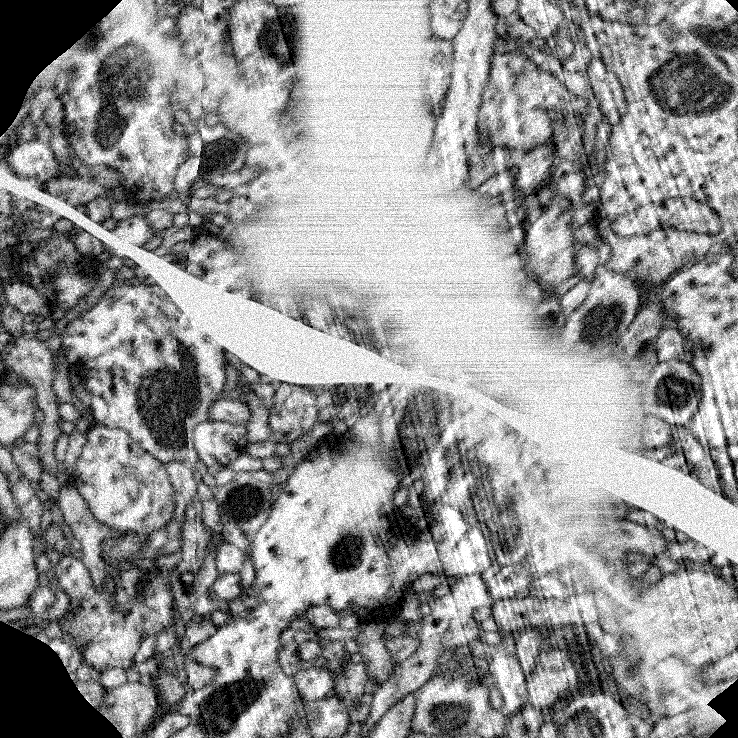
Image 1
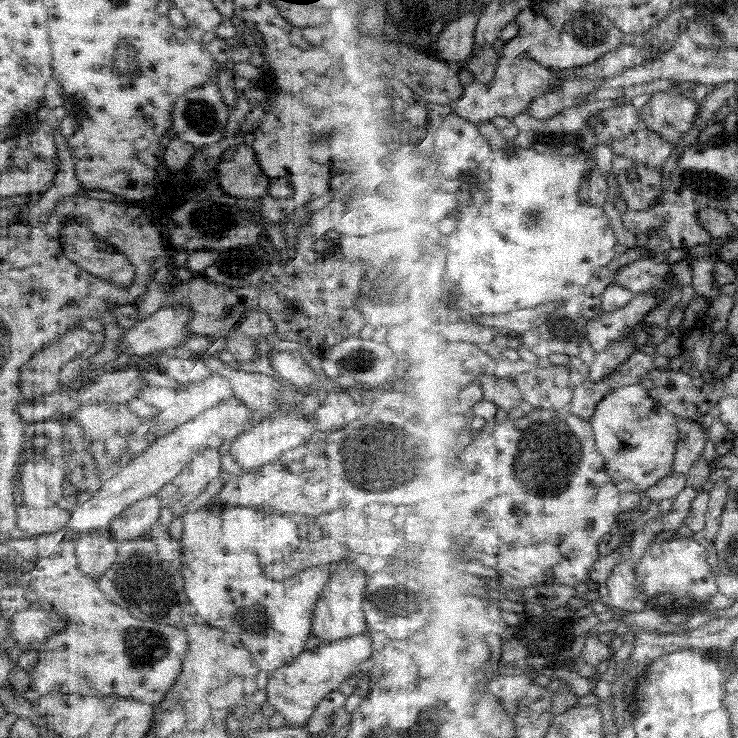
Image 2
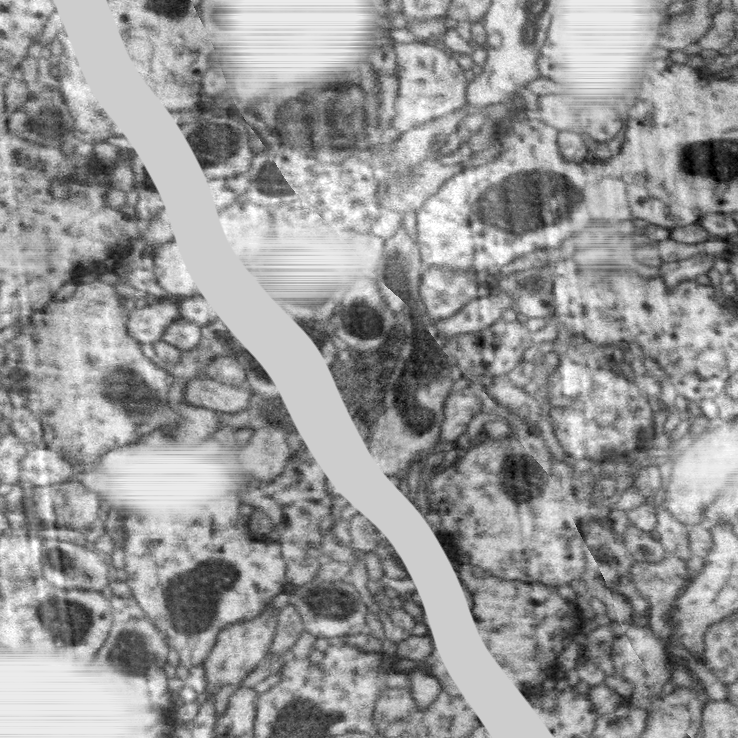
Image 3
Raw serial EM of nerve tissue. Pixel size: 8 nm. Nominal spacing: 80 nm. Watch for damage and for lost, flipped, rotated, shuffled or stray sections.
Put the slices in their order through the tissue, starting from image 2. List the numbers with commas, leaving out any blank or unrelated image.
2, 1, 3

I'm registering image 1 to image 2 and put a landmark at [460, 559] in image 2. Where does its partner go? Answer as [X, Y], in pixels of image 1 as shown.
[177, 255]

